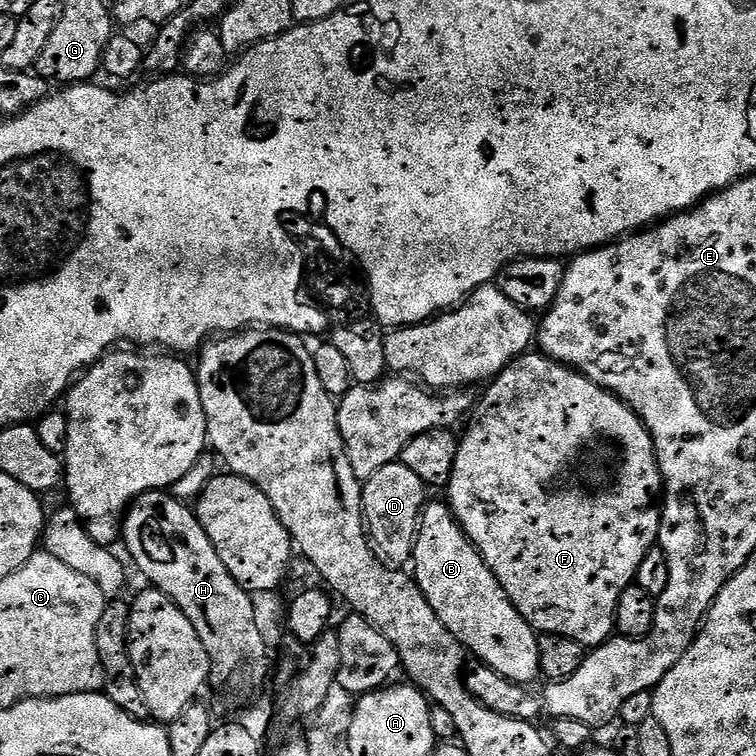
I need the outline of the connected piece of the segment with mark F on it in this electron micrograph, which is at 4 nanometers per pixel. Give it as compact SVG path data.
M525 354L516 357L499 376L487 385L484 397L479 397L471 413L472 425L465 436L459 437L458 458L454 458L454 470L446 486L446 503L460 523L461 530L482 554L486 566L498 578L506 598L514 602L514 610L526 618L537 633L549 636L565 636L585 646L604 644L613 635L616 626L616 607L622 590L630 587L636 579L636 571L642 558L650 549L657 547L660 539L660 509L658 501L664 494L664 479L656 461L654 442L629 404L623 404L614 393L598 386L580 372L560 364L543 354Z

